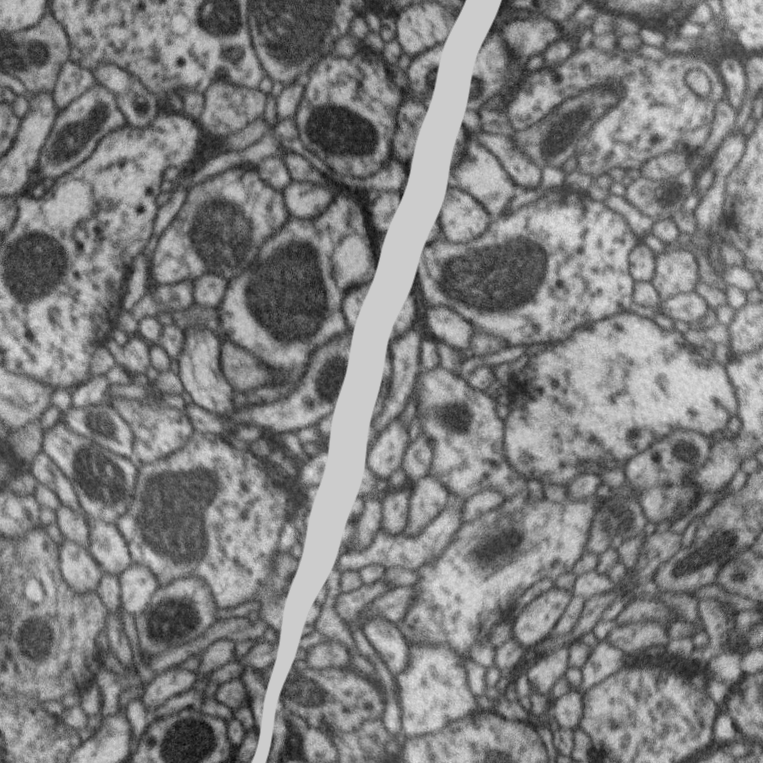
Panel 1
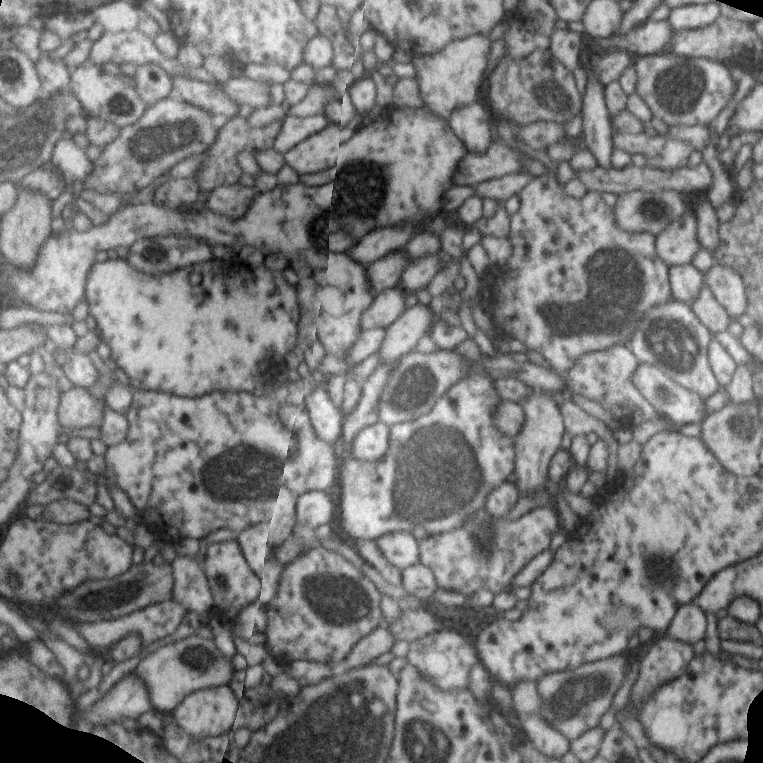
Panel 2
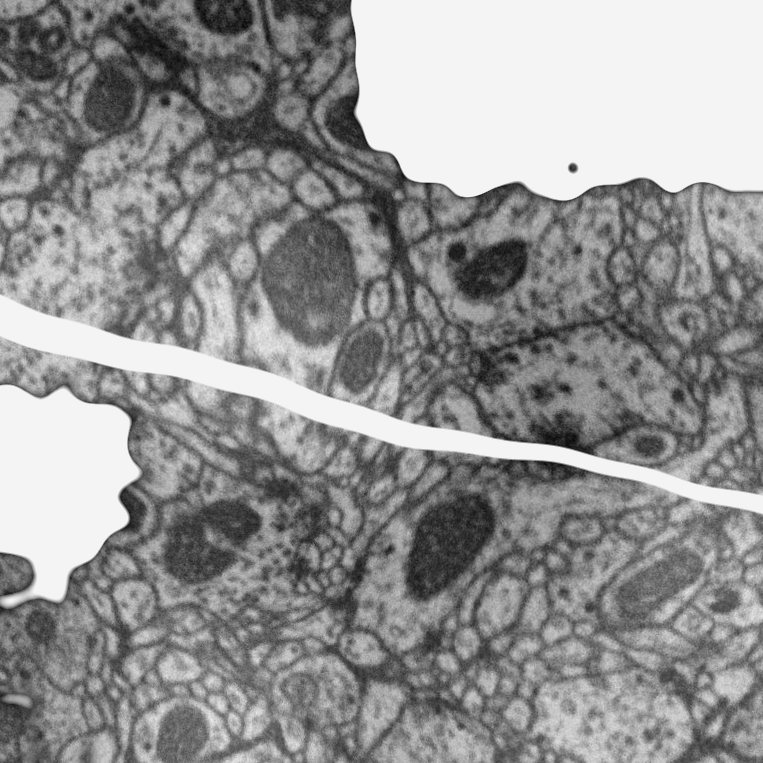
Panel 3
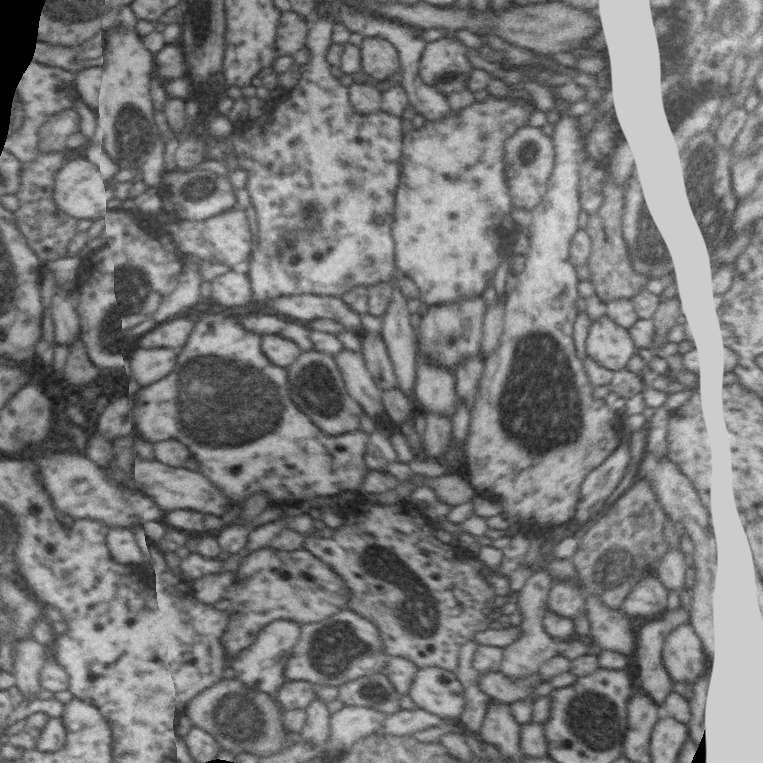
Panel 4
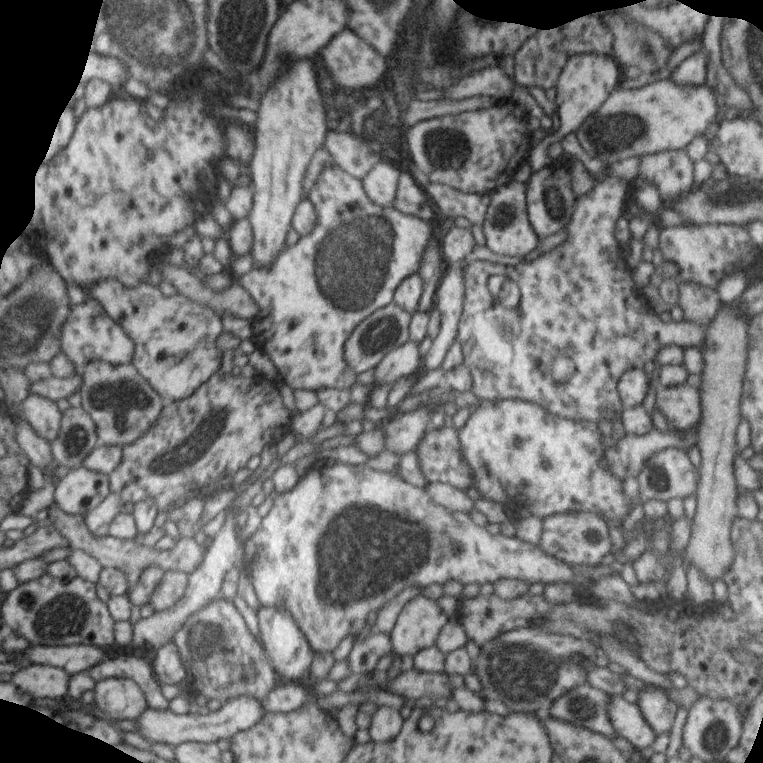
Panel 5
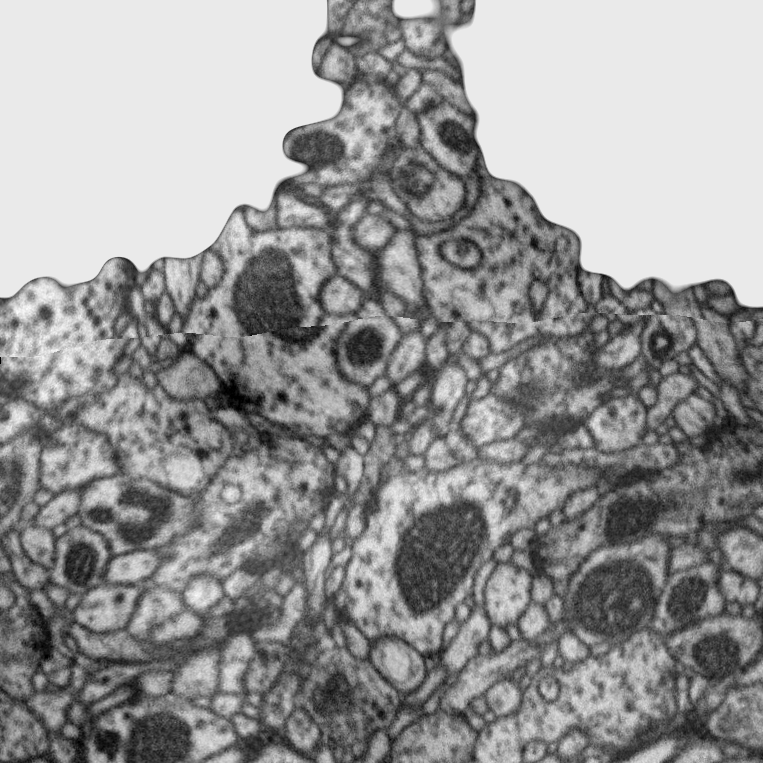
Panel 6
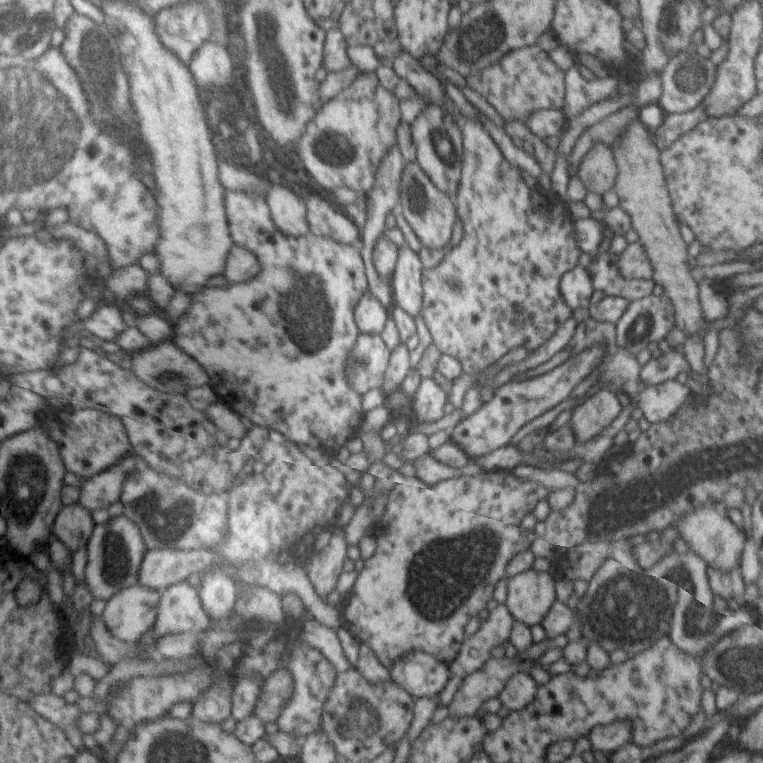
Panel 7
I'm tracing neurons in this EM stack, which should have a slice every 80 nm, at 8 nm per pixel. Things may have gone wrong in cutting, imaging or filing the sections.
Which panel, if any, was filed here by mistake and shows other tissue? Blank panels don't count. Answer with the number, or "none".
none

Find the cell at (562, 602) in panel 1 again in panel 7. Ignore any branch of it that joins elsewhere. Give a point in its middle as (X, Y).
(530, 595)

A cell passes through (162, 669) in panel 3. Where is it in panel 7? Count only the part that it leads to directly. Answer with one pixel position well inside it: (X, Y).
(180, 612)

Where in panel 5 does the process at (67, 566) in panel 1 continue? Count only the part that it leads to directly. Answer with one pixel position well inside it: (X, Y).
(44, 417)

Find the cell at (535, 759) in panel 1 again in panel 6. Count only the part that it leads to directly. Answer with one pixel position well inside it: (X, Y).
(435, 747)

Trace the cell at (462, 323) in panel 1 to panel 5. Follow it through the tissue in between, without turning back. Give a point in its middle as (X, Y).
(450, 294)

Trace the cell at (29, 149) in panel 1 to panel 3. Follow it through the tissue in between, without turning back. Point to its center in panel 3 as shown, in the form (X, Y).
(22, 179)

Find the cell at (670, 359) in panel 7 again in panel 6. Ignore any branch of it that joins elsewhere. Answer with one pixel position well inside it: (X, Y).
(673, 388)

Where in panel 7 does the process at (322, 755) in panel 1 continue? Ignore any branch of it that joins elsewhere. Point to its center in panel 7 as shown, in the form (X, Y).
(316, 753)

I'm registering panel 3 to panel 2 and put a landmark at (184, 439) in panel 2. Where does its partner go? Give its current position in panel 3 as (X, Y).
(555, 285)

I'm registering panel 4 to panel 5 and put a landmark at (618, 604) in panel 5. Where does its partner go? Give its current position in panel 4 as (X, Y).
(599, 127)

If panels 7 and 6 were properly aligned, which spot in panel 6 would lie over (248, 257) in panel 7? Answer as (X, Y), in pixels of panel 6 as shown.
(217, 256)

